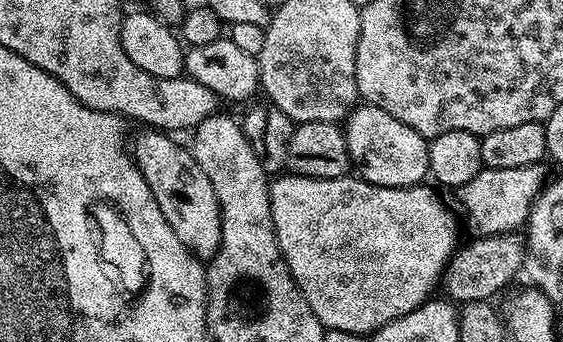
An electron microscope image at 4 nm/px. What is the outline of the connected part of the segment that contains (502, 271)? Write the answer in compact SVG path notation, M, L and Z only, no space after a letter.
M521 232L497 233L487 237L475 236L474 241L454 250L442 273L440 289L451 302L490 301L513 279L521 274L526 238Z

